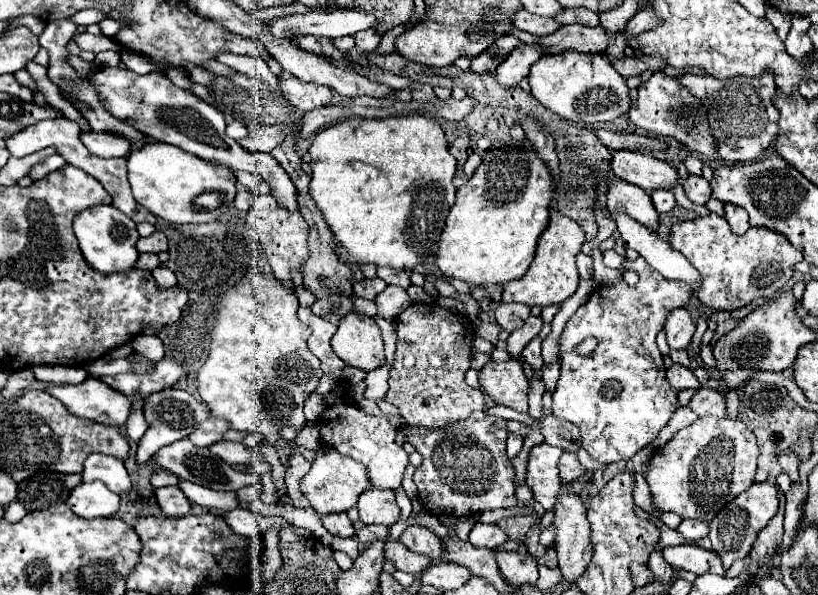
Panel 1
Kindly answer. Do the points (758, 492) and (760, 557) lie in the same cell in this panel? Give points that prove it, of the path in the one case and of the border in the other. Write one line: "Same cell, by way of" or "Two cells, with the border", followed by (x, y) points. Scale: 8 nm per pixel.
Two cells, with the border (750, 556), (757, 535), (767, 527), (779, 510), (778, 490)

